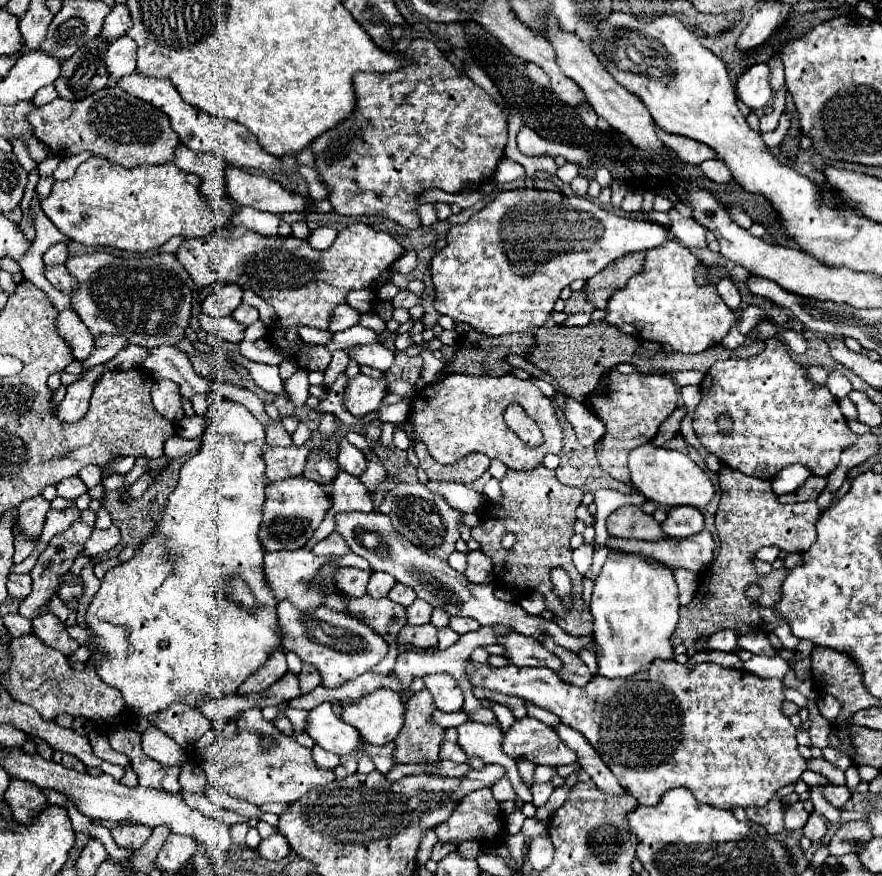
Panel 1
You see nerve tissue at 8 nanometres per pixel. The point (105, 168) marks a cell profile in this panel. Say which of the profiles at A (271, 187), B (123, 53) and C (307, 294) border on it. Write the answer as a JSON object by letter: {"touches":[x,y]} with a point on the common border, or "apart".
{"A":{"touches":[232,200]},"B":"apart","C":{"touches":[205,235]}}

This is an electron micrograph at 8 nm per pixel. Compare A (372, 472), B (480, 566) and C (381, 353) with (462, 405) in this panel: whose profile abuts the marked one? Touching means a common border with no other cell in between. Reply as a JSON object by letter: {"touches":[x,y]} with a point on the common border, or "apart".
{"A":"apart","B":"apart","C":"apart"}

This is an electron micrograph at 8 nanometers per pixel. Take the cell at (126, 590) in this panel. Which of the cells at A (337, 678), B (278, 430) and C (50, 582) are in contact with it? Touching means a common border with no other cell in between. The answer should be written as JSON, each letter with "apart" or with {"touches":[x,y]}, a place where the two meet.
{"A":{"touches":[279,625]},"B":{"touches":[265,434]},"C":"apart"}

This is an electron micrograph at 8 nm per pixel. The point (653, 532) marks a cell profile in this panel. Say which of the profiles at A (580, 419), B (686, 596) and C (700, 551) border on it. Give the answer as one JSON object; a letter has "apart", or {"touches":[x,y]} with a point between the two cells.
{"A":"apart","B":"apart","C":{"touches":[638,538]}}

